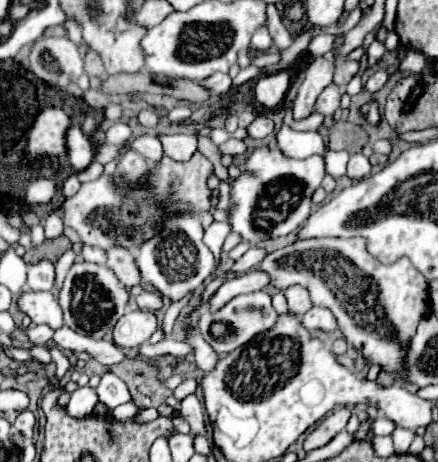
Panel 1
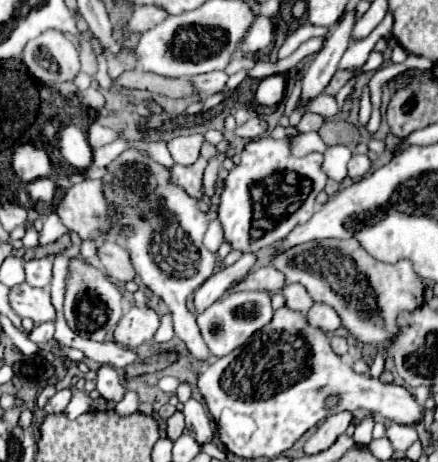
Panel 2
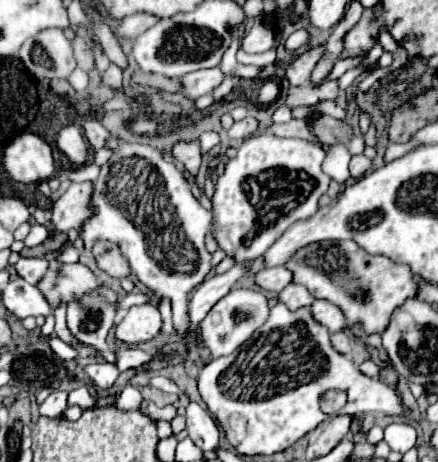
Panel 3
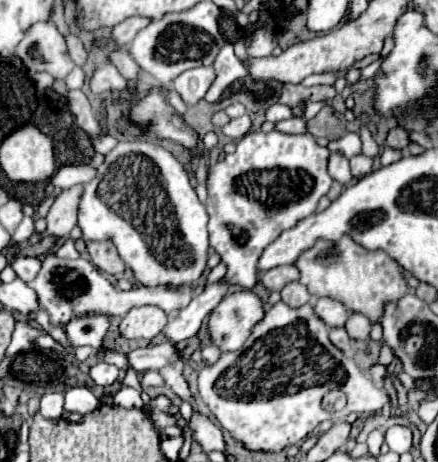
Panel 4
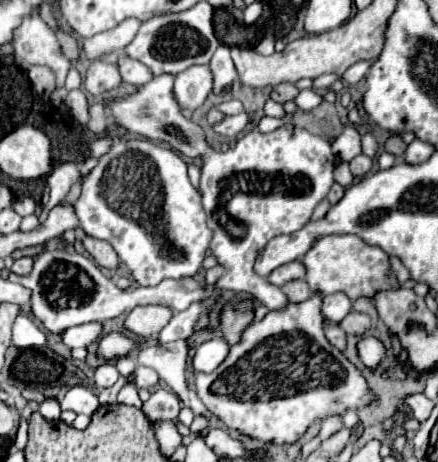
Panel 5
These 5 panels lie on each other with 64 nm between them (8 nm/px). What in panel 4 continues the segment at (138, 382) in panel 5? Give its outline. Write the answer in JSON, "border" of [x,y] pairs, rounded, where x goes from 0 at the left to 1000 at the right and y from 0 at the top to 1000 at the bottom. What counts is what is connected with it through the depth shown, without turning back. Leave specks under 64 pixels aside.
{"border":[[[333,801],[333,805],[324,805],[320,831],[324,831],[324,840],[338,840],[338,835],[374,835],[374,823],[370,823],[370,814],[361,805]]]}

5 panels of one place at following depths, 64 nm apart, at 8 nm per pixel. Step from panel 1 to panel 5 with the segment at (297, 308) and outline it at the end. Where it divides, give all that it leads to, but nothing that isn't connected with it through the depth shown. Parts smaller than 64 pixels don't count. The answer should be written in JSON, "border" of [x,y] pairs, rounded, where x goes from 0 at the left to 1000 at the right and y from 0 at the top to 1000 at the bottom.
{"border":[[[667,606],[667,610],[653,610],[644,619],[644,632],[658,641],[662,654],[694,654],[712,641],[712,628],[703,623],[703,615],[694,606]]]}

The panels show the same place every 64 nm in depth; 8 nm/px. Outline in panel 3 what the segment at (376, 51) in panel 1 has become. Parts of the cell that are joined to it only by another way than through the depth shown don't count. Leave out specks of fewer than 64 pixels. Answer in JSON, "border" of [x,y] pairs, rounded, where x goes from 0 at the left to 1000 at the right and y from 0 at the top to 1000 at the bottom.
{"border":[[[854,136],[840,145],[817,145],[804,152],[792,154],[790,158],[785,158],[772,175],[774,182],[774,195],[776,201],[790,201],[790,195],[801,188],[808,180],[808,169],[813,169],[813,165],[817,165],[817,160],[822,160],[822,156],[831,156],[840,149],[849,149],[861,136]]]}

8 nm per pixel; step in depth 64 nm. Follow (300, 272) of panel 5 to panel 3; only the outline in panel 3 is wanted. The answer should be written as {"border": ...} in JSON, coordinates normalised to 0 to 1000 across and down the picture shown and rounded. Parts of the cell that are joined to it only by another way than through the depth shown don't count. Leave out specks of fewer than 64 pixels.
{"border":[[[630,576],[630,580],[603,580],[584,593],[584,615],[603,628],[616,628],[616,632],[644,632],[662,610],[667,610],[671,593],[648,580],[648,576]]]}

